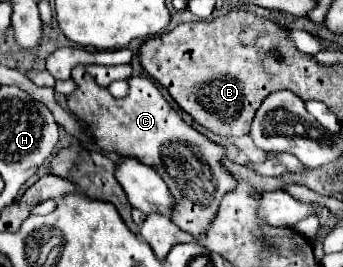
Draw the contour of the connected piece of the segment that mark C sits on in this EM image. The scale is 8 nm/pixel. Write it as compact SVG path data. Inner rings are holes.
M82 64L76 70L72 70L72 78L78 84L78 92L68 96L68 108L90 128L96 146L104 152L132 154L134 158L142 160L142 164L154 168L156 174L160 174L160 178L168 184L170 192L174 194L174 200L176 200L176 210L172 212L170 220L192 236L206 234L208 228L212 226L212 220L218 214L222 198L236 188L236 180L220 164L220 160L224 158L224 150L218 144L210 142L200 132L196 132L190 124L186 124L180 118L180 114L168 104L168 100L162 96L162 92L156 88L156 84L148 78L130 78L128 94L124 98L114 98L104 86L96 84L96 80L86 72L86 68Z

